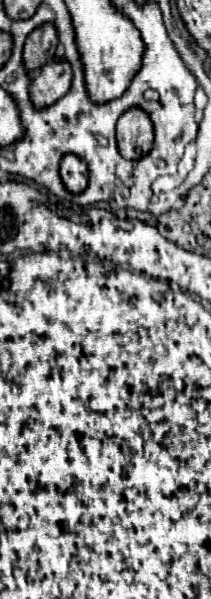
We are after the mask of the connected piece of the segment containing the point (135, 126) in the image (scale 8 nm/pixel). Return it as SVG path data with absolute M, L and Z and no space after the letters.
M142 108L126 110L116 124L116 140L124 158L138 160L146 156L154 140L154 126L150 116Z

